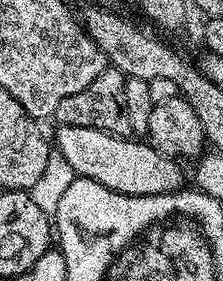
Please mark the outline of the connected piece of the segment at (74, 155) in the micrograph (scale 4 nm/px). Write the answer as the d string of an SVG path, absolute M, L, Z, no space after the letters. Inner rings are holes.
M59 126L56 131L58 153L68 161L78 177L97 180L118 194L174 194L184 189L183 170L179 167L182 165L146 141L101 132L97 128Z

